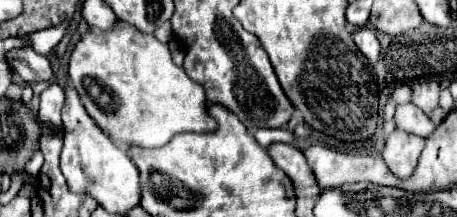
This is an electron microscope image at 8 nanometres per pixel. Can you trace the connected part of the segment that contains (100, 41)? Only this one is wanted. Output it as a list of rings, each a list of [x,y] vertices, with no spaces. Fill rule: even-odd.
[[[119,21],[109,31],[87,31],[75,45],[69,61],[69,79],[77,89],[89,117],[123,149],[139,147],[153,149],[167,145],[177,133],[209,133],[217,129],[217,121],[209,115],[205,89],[187,77],[187,73],[173,63],[167,45],[153,35],[137,31],[133,25]],[[83,77],[93,77],[99,85],[111,89],[115,97],[115,111],[105,113],[87,95],[81,85]]]

